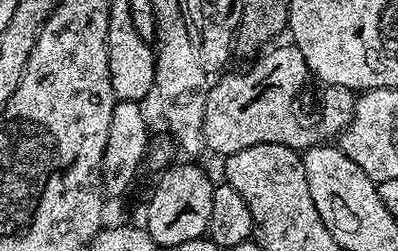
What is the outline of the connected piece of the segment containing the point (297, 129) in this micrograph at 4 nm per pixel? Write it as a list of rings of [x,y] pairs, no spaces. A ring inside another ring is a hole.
[[[295,45],[287,46],[261,54],[253,62],[257,63],[249,69],[248,75],[244,71],[238,72],[237,75],[224,73],[217,78],[221,78],[217,83],[215,80],[211,84],[204,110],[204,145],[209,152],[217,151],[220,157],[227,157],[238,153],[243,146],[277,143],[283,147],[291,147],[297,153],[303,153],[317,142],[318,137],[300,120],[300,115],[296,112],[296,98],[299,97],[304,82],[310,79],[310,72],[298,48]]]

